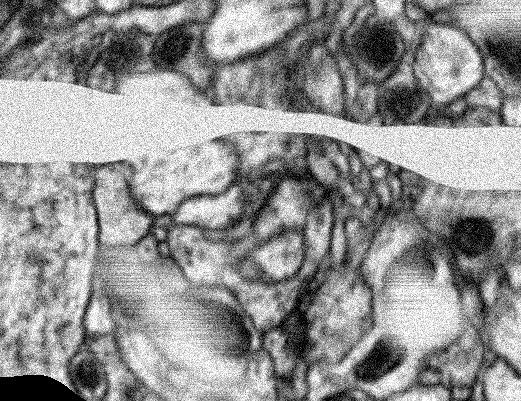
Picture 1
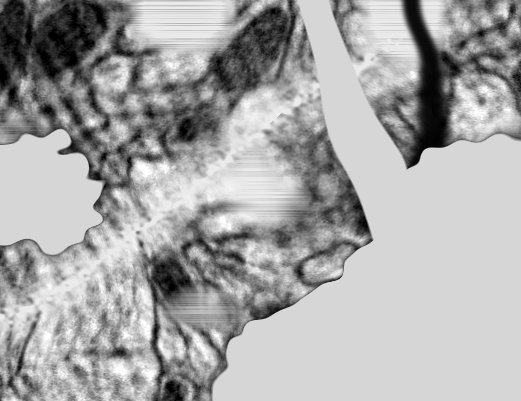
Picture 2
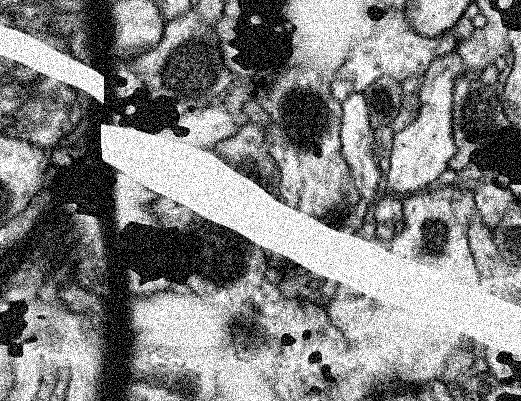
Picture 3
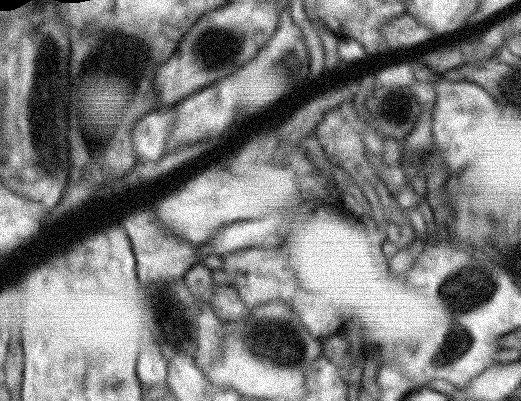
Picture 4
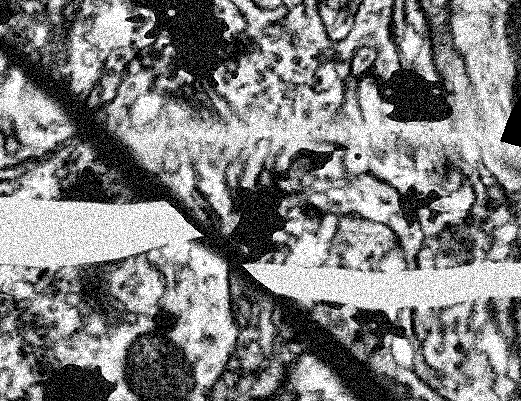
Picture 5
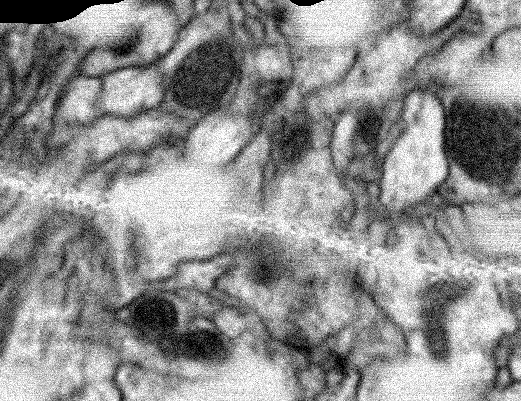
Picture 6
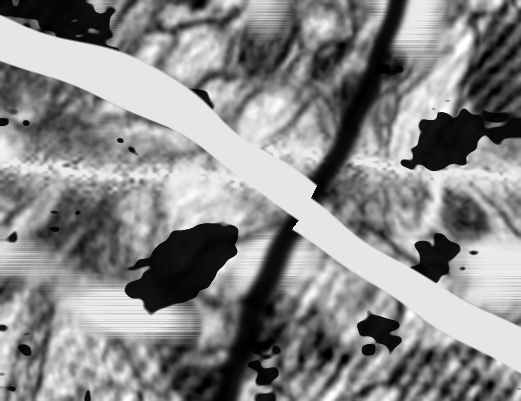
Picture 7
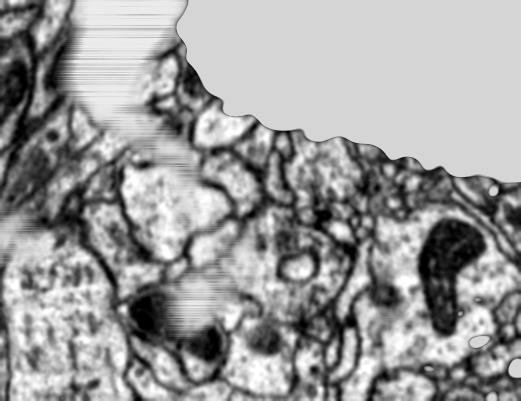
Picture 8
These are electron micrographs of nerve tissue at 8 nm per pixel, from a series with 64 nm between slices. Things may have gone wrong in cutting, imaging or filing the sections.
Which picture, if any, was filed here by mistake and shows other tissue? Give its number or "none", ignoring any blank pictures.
5

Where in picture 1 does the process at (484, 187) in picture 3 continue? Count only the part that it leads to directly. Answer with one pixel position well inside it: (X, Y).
(515, 113)

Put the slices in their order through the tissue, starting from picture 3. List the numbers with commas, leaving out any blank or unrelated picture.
3, 7, 6, 8, 2, 4, 1

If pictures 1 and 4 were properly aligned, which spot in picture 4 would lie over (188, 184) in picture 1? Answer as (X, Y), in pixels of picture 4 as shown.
(224, 212)

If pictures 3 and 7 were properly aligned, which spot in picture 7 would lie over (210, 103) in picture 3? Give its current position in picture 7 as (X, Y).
(273, 84)

